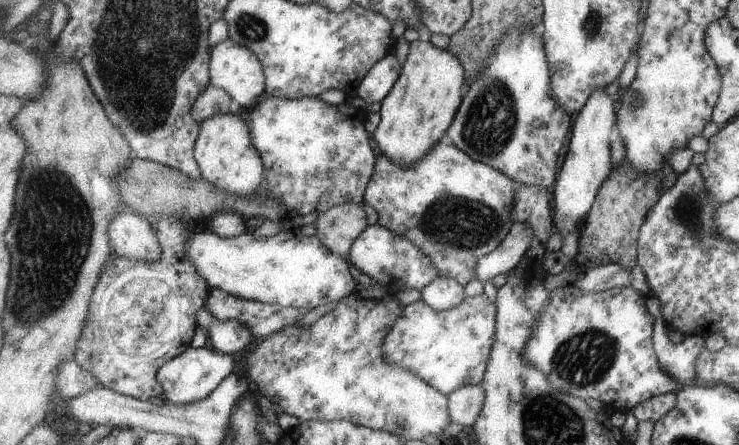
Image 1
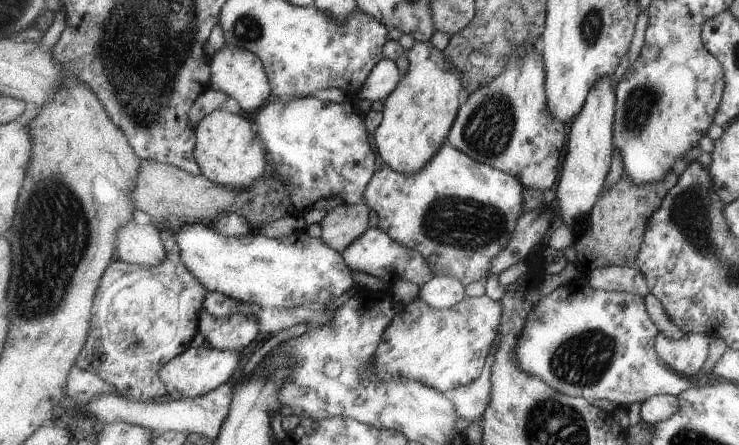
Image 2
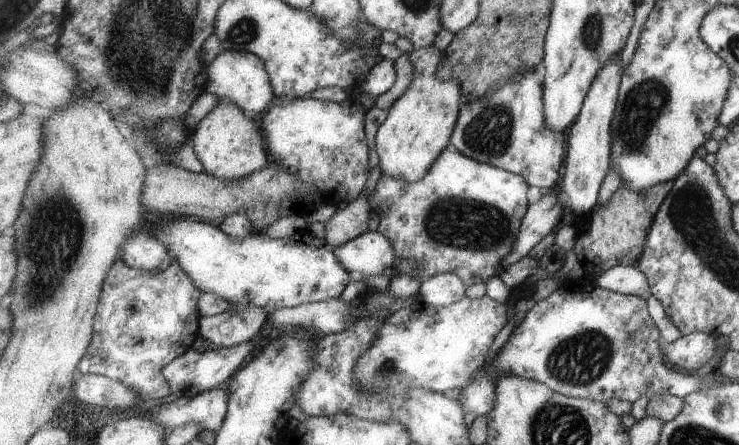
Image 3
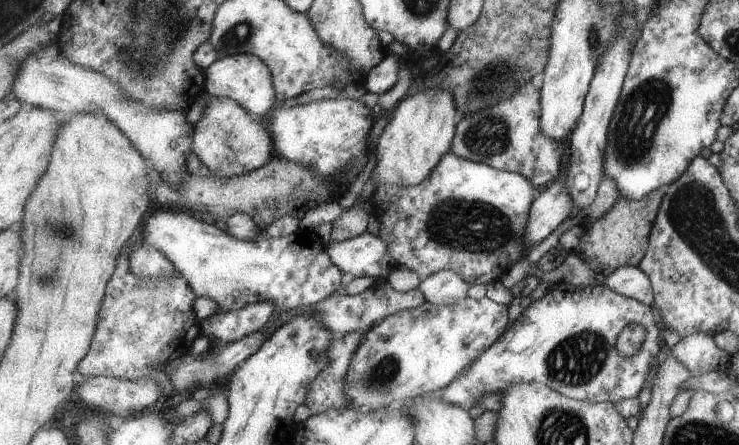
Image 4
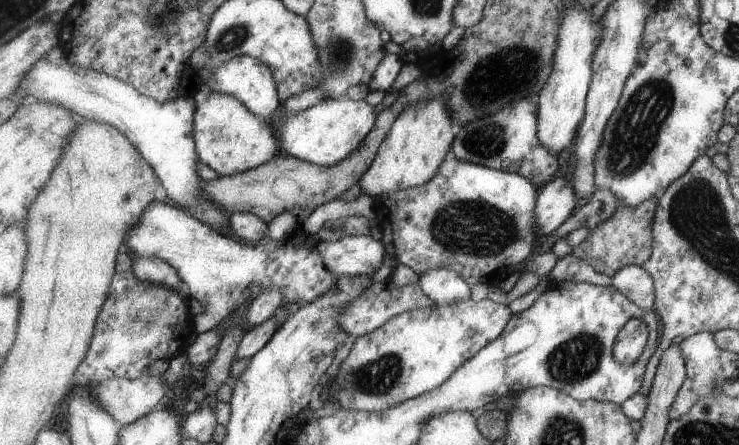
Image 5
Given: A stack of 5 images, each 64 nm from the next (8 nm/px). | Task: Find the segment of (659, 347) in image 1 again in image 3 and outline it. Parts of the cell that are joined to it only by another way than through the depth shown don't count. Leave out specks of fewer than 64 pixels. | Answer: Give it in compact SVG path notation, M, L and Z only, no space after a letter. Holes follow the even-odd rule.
M700 331L693 332L689 335L682 335L675 342L671 342L671 344L665 338L661 338L662 354L665 354L669 361L668 365L673 369L681 372L695 372L713 358L715 348L718 346L717 340L718 338L714 335Z

